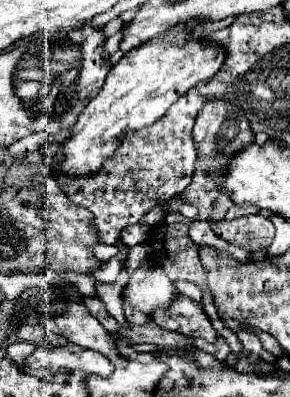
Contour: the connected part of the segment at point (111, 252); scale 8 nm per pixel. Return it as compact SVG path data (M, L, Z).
M98 243L94 248L94 253L103 260L109 260L118 252L118 248L115 245L107 245L104 243Z

